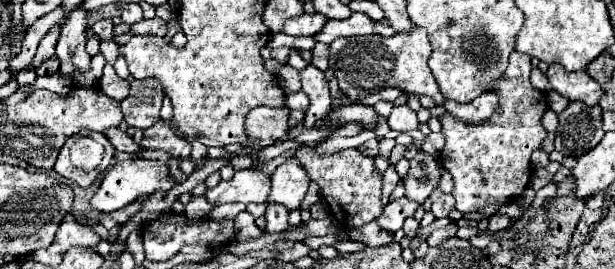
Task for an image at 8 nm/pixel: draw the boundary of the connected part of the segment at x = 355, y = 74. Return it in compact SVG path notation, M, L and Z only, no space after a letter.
M412 28L412 32L396 32L390 38L372 34L358 38L338 38L330 44L330 66L338 78L340 90L358 100L368 96L370 90L384 90L388 86L400 88L406 94L426 94L432 96L437 105L444 104L444 97L428 68L432 46L424 28Z

